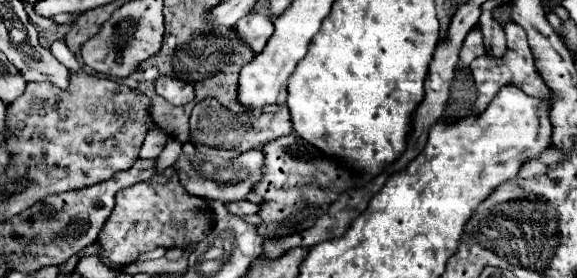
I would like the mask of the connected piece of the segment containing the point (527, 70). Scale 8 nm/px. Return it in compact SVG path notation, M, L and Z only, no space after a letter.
M506 23L504 25L504 33L506 33L506 53L502 57L494 57L494 55L482 55L482 57L476 57L472 63L470 63L470 71L472 71L472 77L476 81L476 87L478 87L478 99L472 107L472 115L480 115L488 103L492 101L492 97L504 87L504 85L518 85L526 95L532 95L532 97L538 97L538 99L550 99L550 89L548 85L544 85L544 79L540 77L538 69L534 67L534 57L532 57L532 51L530 47L526 45L526 33L522 27L518 27L516 23Z

